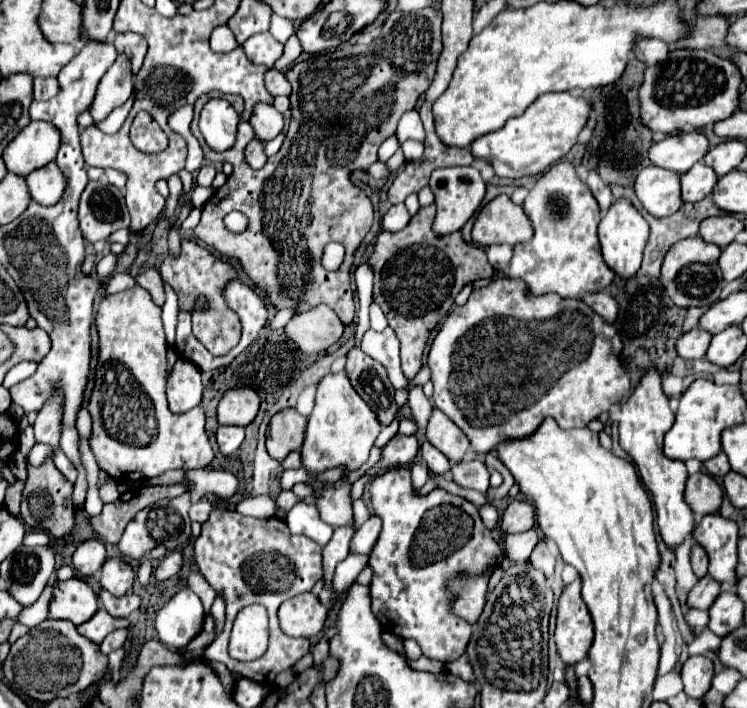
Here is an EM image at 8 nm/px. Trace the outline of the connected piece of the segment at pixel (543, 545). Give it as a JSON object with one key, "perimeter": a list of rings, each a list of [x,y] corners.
{"perimeter":[[[541,538],[541,540],[537,542],[537,546],[533,548],[529,560],[531,560],[531,564],[533,564],[535,568],[543,570],[547,578],[549,578],[549,576],[553,574],[553,570],[555,570],[555,566],[553,566],[553,554],[549,552],[549,544],[547,544],[545,538]]]}

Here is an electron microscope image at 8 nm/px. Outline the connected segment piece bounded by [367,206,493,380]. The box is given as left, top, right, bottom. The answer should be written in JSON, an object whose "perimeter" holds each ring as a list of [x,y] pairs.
{"perimeter":[[[427,206],[427,208],[421,208],[401,232],[381,232],[373,244],[375,250],[371,250],[367,258],[367,264],[373,268],[373,274],[375,274],[373,300],[383,308],[389,326],[395,330],[401,342],[401,368],[409,380],[416,376],[423,365],[423,353],[429,334],[455,306],[455,296],[461,292],[461,288],[473,280],[493,276],[493,268],[489,266],[483,248],[475,248],[467,244],[461,238],[461,232],[453,232],[449,236],[435,236],[431,230],[433,218],[435,218],[435,206]]]}

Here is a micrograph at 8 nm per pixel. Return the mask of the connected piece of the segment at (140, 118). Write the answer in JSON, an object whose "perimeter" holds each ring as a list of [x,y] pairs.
{"perimeter":[[[139,112],[130,128],[133,146],[144,153],[158,153],[168,146],[168,137],[159,124],[147,114]]]}

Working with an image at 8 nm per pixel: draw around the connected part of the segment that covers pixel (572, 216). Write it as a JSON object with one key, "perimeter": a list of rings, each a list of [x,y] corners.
{"perimeter":[[[559,162],[543,174],[525,198],[523,210],[535,234],[531,242],[513,248],[509,278],[523,280],[535,296],[553,292],[561,298],[581,298],[583,294],[601,292],[611,284],[615,274],[605,266],[597,238],[597,224],[601,222],[599,206],[591,190],[577,178],[573,164]]]}

